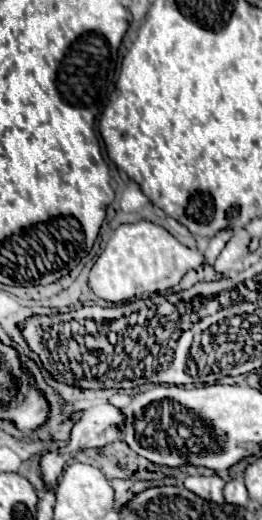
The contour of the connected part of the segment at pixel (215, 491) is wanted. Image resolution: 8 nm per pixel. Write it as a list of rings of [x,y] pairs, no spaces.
[[[213,474],[213,476],[187,476],[185,478],[185,488],[195,492],[197,496],[203,496],[205,500],[211,500],[217,504],[225,502],[223,500],[223,486],[225,486],[225,480],[217,474]]]

